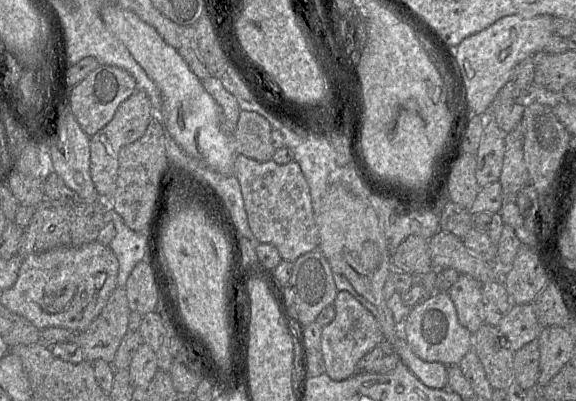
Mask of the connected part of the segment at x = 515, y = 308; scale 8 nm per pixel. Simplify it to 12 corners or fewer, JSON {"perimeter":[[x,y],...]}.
{"perimeter":[[533,302],[512,305],[497,328],[514,352],[543,329]]}

